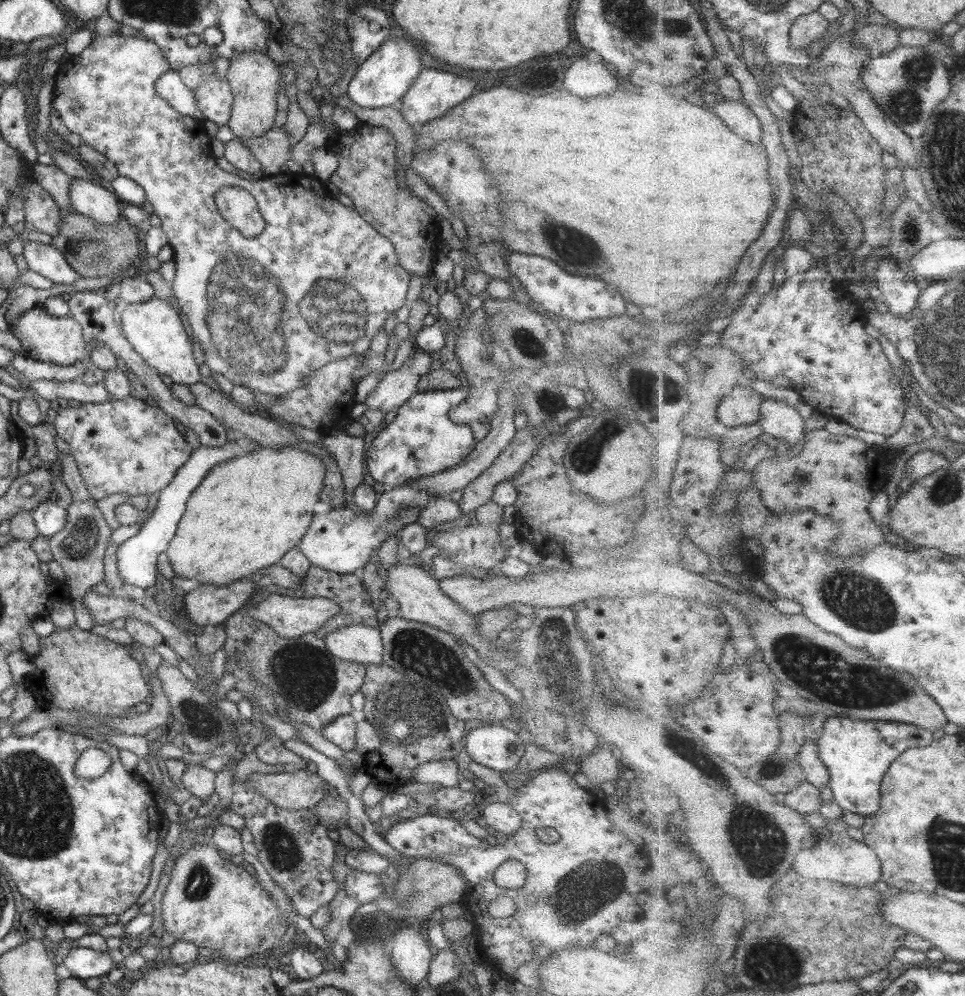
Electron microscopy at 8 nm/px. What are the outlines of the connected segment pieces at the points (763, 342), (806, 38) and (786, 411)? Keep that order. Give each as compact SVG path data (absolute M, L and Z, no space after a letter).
M820 267L794 273L776 290L767 295L751 292L732 314L731 322L723 330L721 344L733 349L744 360L756 378L770 382L783 375L793 383L803 401L828 419L847 423L849 426L893 436L903 426L908 400L903 377L895 372L887 360L879 340L865 332L870 307L842 288L829 271Z
M819 11L799 17L790 30L790 44L794 49L800 49L811 44L825 34L829 24L831 24L831 21Z
M765 398L761 406L759 424L765 433L780 441L778 450L781 453L805 440L803 416L782 400Z

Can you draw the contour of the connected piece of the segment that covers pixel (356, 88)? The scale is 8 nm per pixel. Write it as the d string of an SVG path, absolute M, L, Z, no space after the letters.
M387 40L377 52L373 51L373 54L357 67L356 73L347 85L346 96L361 108L396 107L415 82L421 69L419 50L413 46L411 40Z

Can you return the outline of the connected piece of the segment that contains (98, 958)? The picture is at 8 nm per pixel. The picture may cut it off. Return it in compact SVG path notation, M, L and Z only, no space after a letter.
M88 948L69 949L62 962L71 971L71 977L85 980L86 978L102 978L115 967L109 955Z

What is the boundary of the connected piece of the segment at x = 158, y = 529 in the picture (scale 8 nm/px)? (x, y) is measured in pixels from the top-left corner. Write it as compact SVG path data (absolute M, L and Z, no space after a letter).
M225 444L220 447L200 446L189 455L187 462L174 474L172 482L158 491L156 506L137 534L119 543L116 548L118 571L124 583L143 590L154 586L156 558L166 551L167 543L173 538L189 495L211 468L224 460L229 460L232 456L236 454Z

